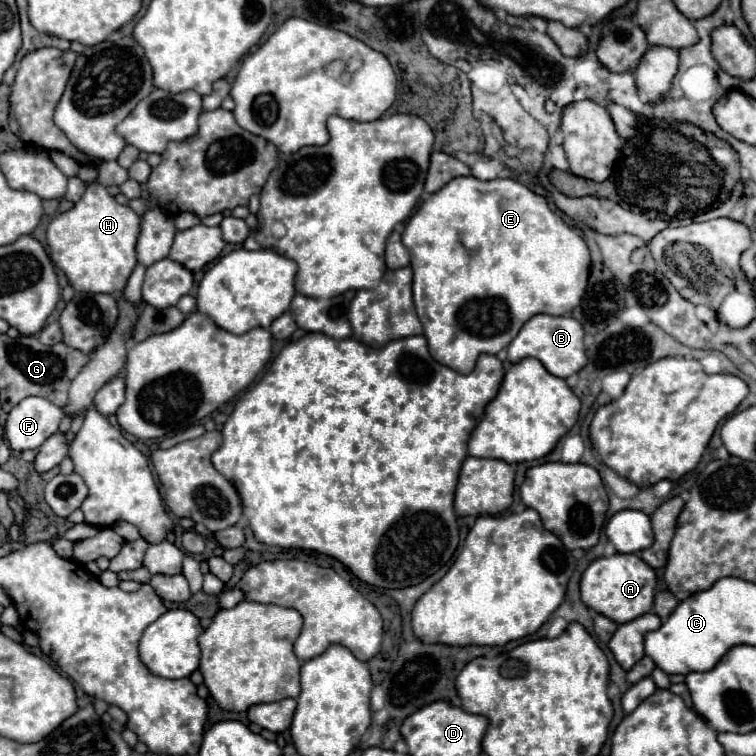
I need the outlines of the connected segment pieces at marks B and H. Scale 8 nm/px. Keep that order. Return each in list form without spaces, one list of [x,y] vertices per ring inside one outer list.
[[[534,315],[524,323],[516,339],[508,345],[508,361],[518,363],[524,357],[538,359],[552,375],[566,379],[568,375],[578,373],[586,365],[584,351],[584,329],[574,317],[554,317],[554,315]]]
[[[88,185],[84,197],[70,211],[64,211],[50,221],[46,231],[50,259],[66,273],[76,291],[116,293],[126,287],[136,265],[138,227],[138,213],[128,205],[116,203],[102,185]]]

